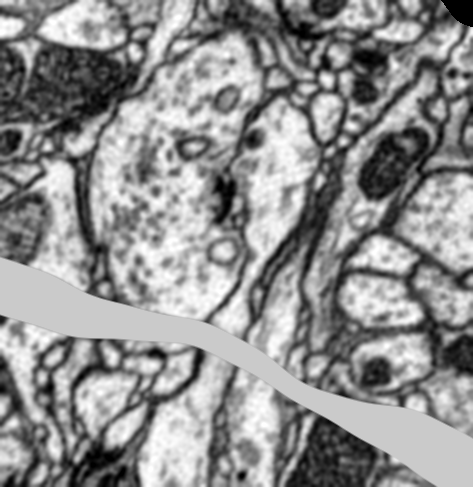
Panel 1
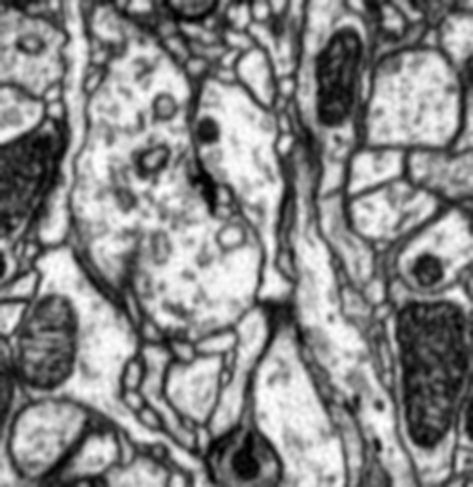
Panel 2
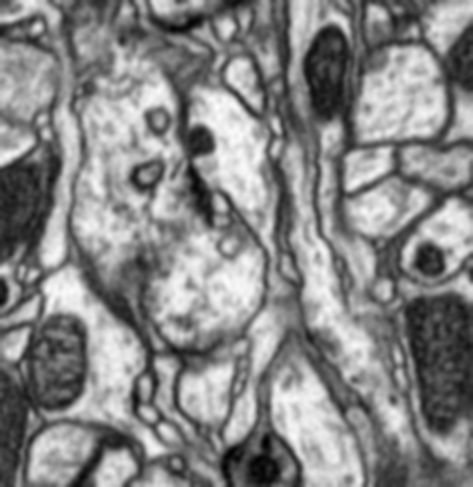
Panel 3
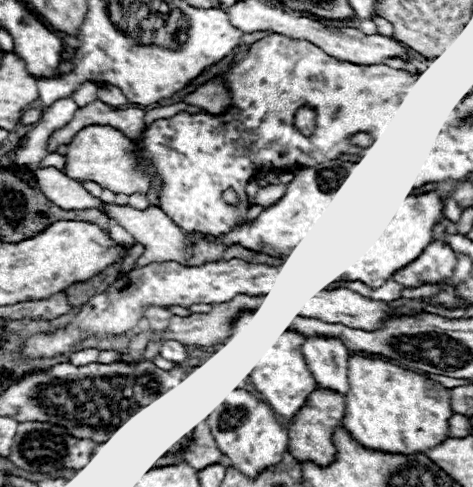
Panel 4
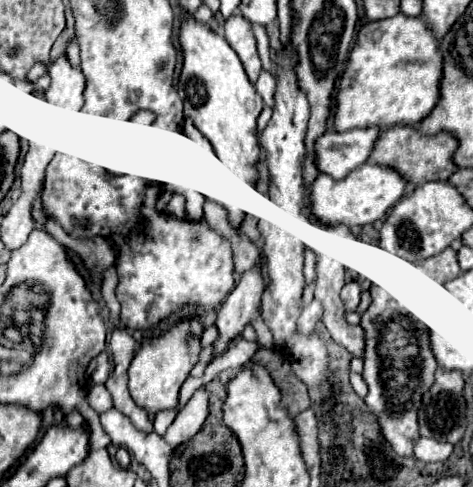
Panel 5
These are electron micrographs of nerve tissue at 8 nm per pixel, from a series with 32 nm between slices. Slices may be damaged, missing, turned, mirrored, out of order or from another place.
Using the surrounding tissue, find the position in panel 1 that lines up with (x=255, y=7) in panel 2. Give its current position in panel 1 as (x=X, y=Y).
(x=355, y=63)

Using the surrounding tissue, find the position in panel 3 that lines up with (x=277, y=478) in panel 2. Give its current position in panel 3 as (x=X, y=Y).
(x=297, y=481)

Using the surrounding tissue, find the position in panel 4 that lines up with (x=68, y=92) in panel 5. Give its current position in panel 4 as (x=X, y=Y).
(x=350, y=48)

